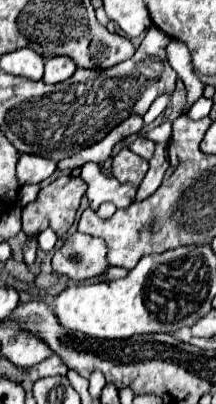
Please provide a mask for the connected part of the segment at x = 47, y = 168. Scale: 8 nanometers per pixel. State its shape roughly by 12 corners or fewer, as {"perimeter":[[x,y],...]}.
{"perimeter":[[21,154],[17,180],[39,184],[57,164],[43,156]]}

